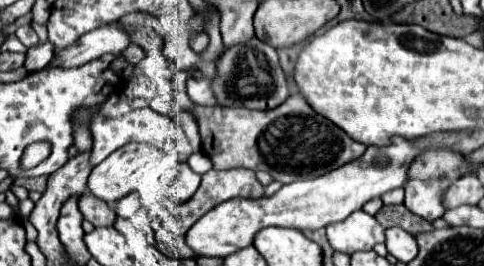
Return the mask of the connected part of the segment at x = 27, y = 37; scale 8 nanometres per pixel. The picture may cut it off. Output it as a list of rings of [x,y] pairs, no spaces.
[[[30,24],[18,28],[18,30],[16,30],[16,36],[18,36],[18,40],[20,40],[26,48],[34,48],[34,46],[38,44],[38,36],[36,36],[36,32],[30,28]]]

